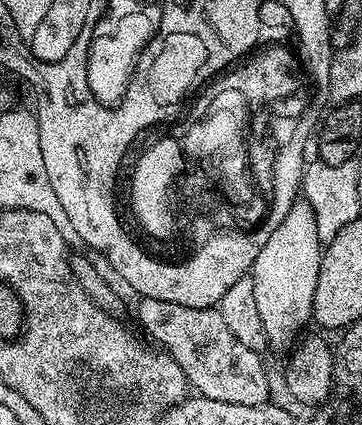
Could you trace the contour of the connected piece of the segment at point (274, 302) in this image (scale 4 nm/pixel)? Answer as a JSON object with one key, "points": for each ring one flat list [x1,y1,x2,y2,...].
{"points":[[298,200,259,250,251,271,255,284,255,305,263,323,266,343,271,348,288,349,296,341,297,331,310,323,322,253,323,244,318,238,314,210,308,202]]}

